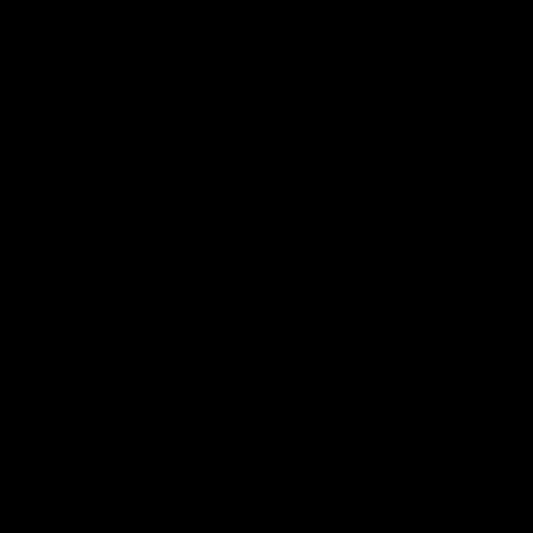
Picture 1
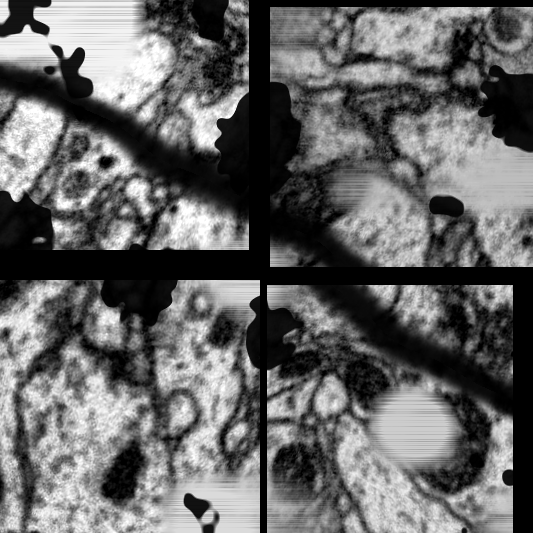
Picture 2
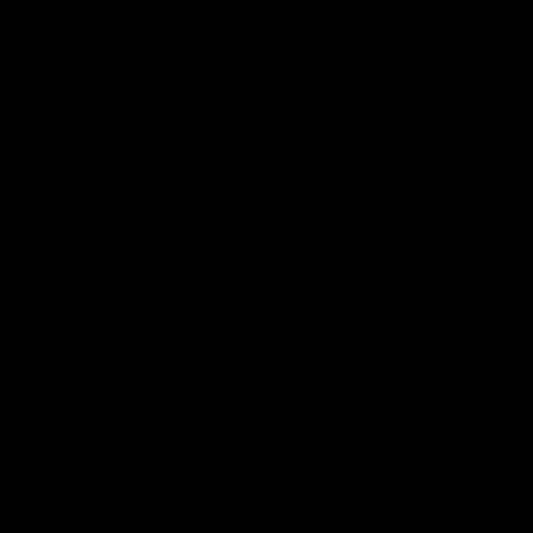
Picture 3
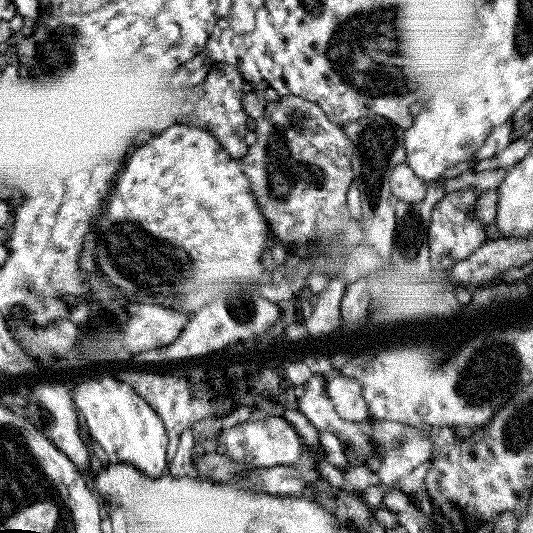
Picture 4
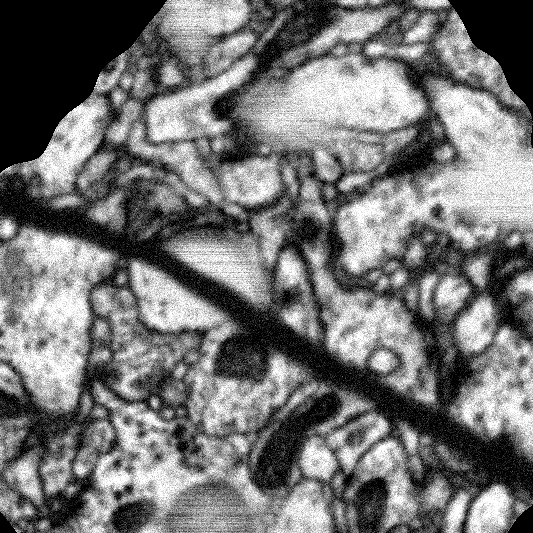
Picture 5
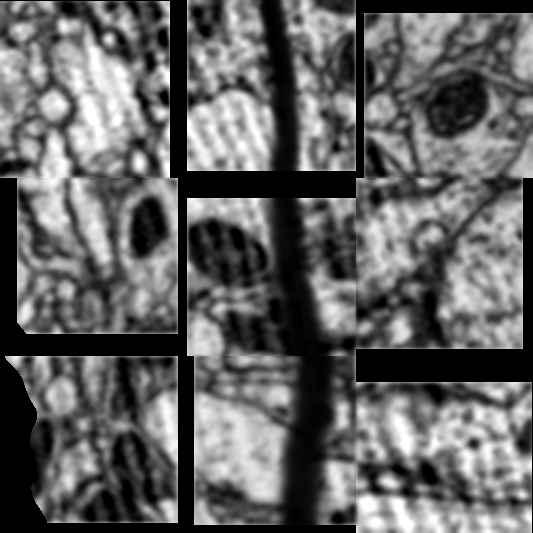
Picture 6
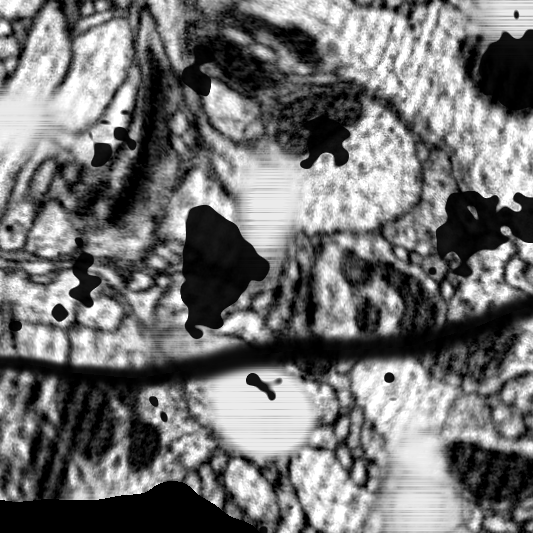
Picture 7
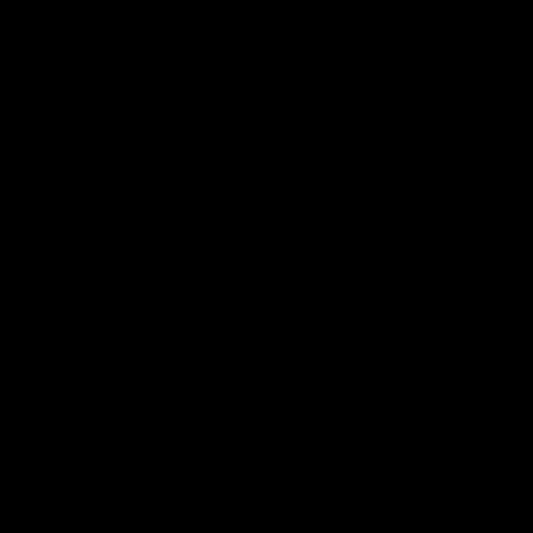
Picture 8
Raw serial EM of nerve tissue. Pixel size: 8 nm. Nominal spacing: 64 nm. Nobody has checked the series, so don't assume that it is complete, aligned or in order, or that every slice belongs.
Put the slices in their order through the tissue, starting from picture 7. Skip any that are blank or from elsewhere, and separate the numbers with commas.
7, 4, 5, 2, 6

